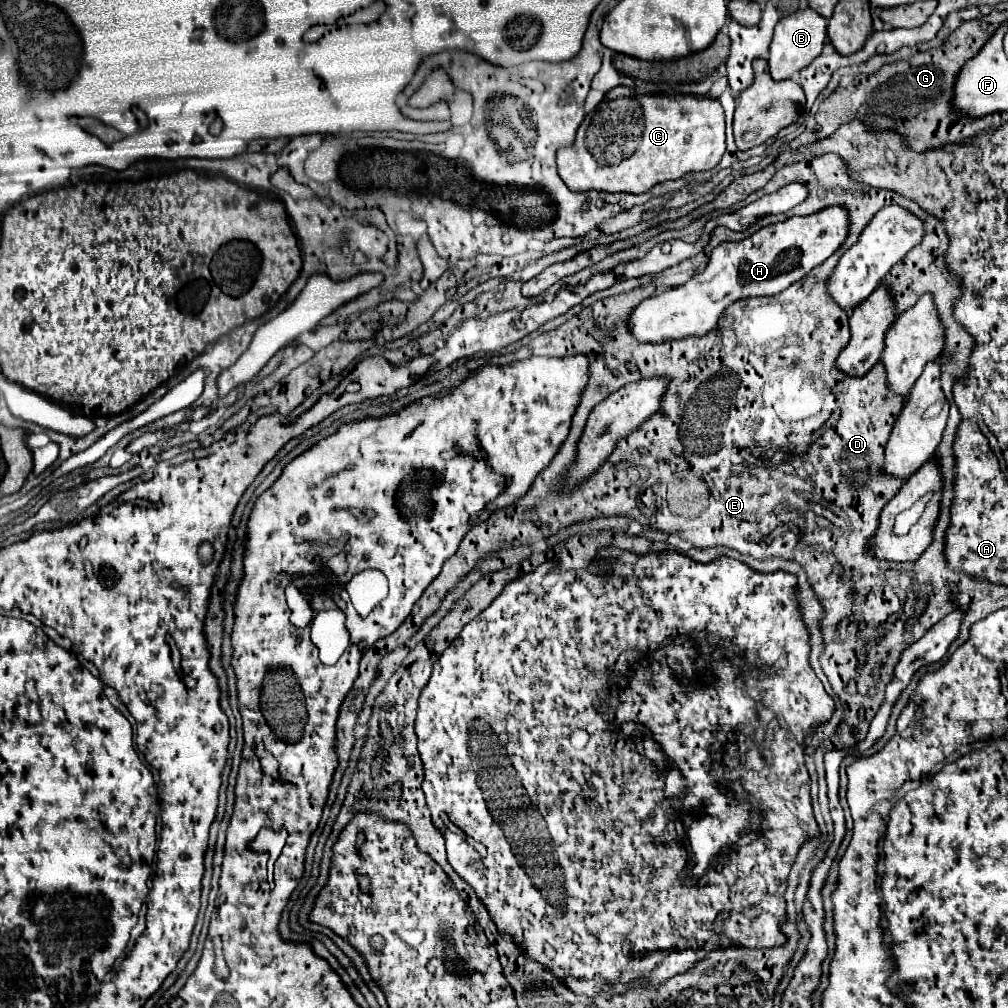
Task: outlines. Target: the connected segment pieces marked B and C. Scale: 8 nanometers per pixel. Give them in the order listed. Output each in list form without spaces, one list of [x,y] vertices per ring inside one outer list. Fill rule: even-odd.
[[[810,7],[780,19],[774,29],[774,39],[770,43],[770,57],[768,57],[772,79],[774,81],[790,79],[794,73],[810,65],[822,53],[824,41],[826,41],[826,19],[816,11],[812,11]]]
[[[642,95],[642,97],[620,97],[614,101],[602,101],[592,113],[588,113],[582,121],[582,125],[578,127],[576,133],[576,141],[570,147],[562,147],[556,153],[556,161],[558,161],[558,175],[562,177],[562,181],[568,185],[570,191],[604,191],[604,193],[646,193],[650,191],[654,185],[664,183],[664,181],[672,181],[672,179],[682,179],[686,173],[698,173],[698,171],[708,171],[712,167],[716,167],[722,159],[726,151],[726,137],[724,137],[724,111],[722,105],[716,99],[700,99],[700,97],[692,97],[692,95],[676,95],[676,97],[664,97],[664,95]]]

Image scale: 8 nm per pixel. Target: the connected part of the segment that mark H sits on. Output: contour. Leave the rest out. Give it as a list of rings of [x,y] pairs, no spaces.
[[[830,205],[808,217],[790,217],[782,223],[762,227],[752,237],[718,245],[706,269],[688,283],[644,299],[630,315],[630,331],[644,343],[682,339],[688,335],[706,335],[718,323],[720,313],[738,299],[778,295],[808,271],[824,263],[846,241],[850,229],[848,209]]]

